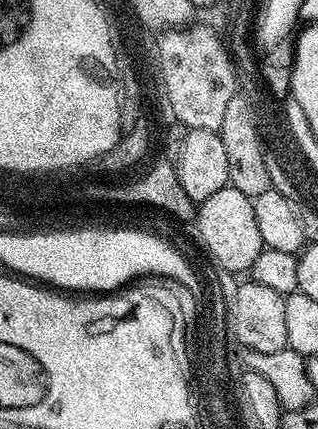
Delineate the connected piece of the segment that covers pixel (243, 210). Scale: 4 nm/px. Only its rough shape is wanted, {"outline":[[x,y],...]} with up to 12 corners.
{"outline":[[229,184],[200,203],[196,226],[230,274],[264,249],[253,201]]}

